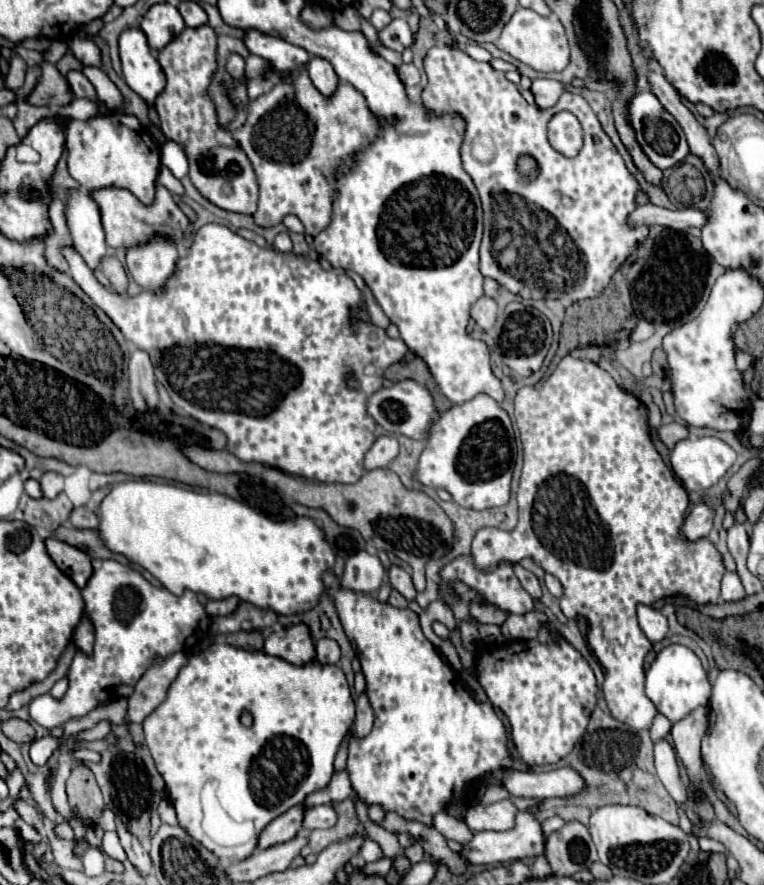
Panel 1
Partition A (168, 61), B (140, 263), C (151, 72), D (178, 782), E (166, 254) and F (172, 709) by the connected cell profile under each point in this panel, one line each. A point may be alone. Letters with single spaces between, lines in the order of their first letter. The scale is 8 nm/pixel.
A
B E
C
D F

